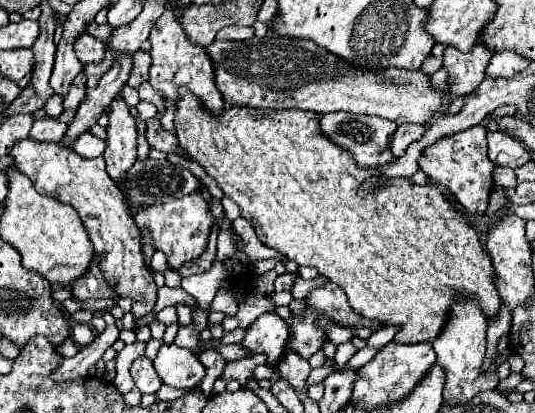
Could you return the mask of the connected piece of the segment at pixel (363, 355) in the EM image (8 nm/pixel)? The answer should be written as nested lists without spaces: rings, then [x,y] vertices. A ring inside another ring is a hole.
[[[365,346],[364,348],[358,350],[355,355],[353,355],[348,362],[346,362],[346,372],[350,372],[350,370],[356,370],[356,368],[360,368],[364,364],[368,363],[378,352],[379,348],[368,348]]]

